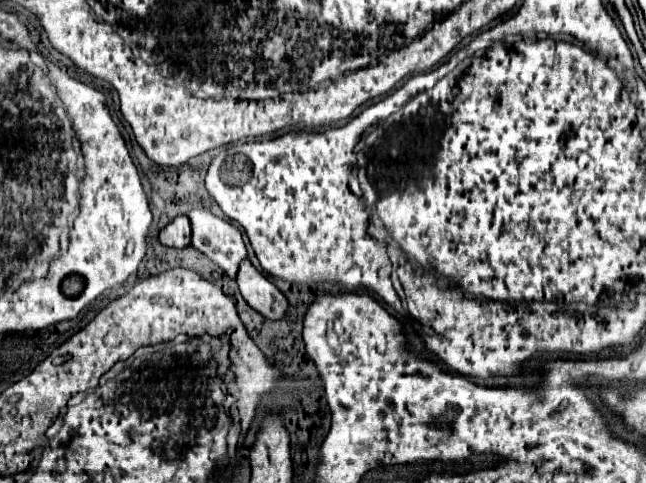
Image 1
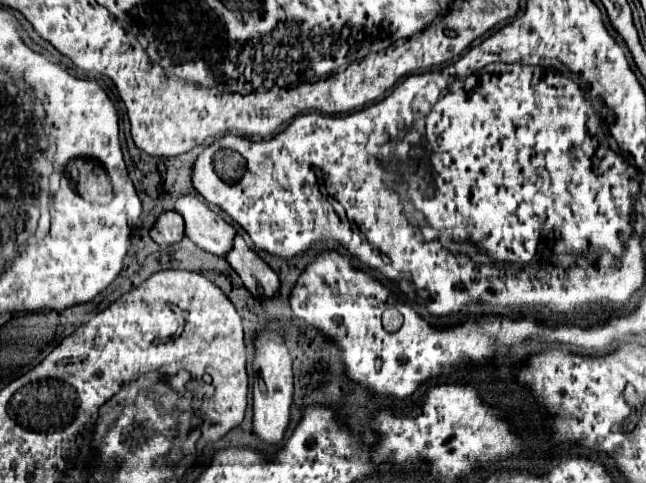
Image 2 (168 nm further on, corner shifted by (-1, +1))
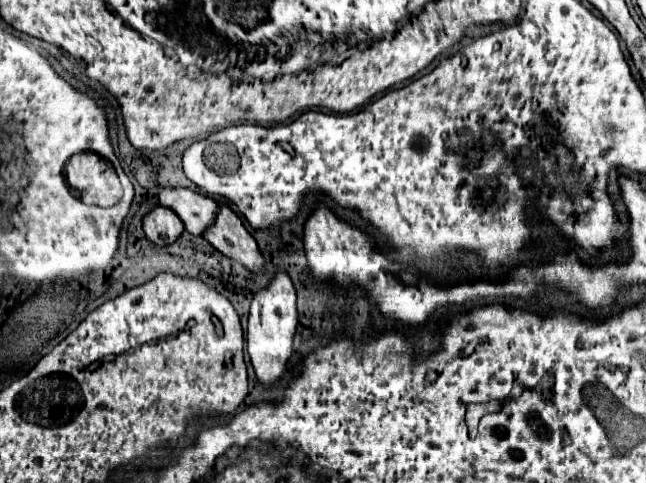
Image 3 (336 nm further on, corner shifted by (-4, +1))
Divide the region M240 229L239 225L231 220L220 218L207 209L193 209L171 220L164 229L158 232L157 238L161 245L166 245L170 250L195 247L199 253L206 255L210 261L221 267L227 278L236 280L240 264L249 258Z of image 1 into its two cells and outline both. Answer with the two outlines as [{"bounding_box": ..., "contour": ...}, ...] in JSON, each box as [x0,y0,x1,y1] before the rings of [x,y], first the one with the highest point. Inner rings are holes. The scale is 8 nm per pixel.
[{"bounding_box":[187,209,249,280],"contour":[[[193,209],[187,216],[192,227],[191,246],[221,267],[227,278],[236,280],[240,264],[249,258],[239,225],[207,209]]]},{"bounding_box":[157,214,192,250],"contour":[[[187,214],[176,216],[164,229],[158,232],[157,238],[161,245],[180,250],[191,246],[192,227]]]}]

